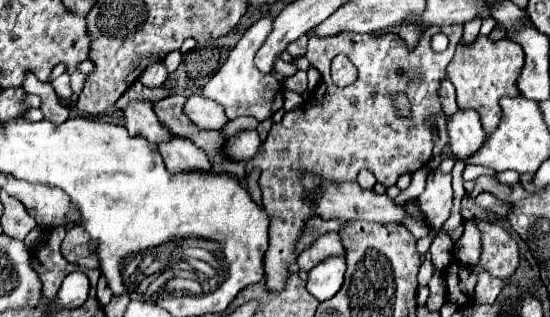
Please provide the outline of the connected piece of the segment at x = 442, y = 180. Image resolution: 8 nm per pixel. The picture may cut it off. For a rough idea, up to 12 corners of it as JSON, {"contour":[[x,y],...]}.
{"contour":[[429,172],[417,198],[425,222],[439,230],[453,206],[451,174]]}

